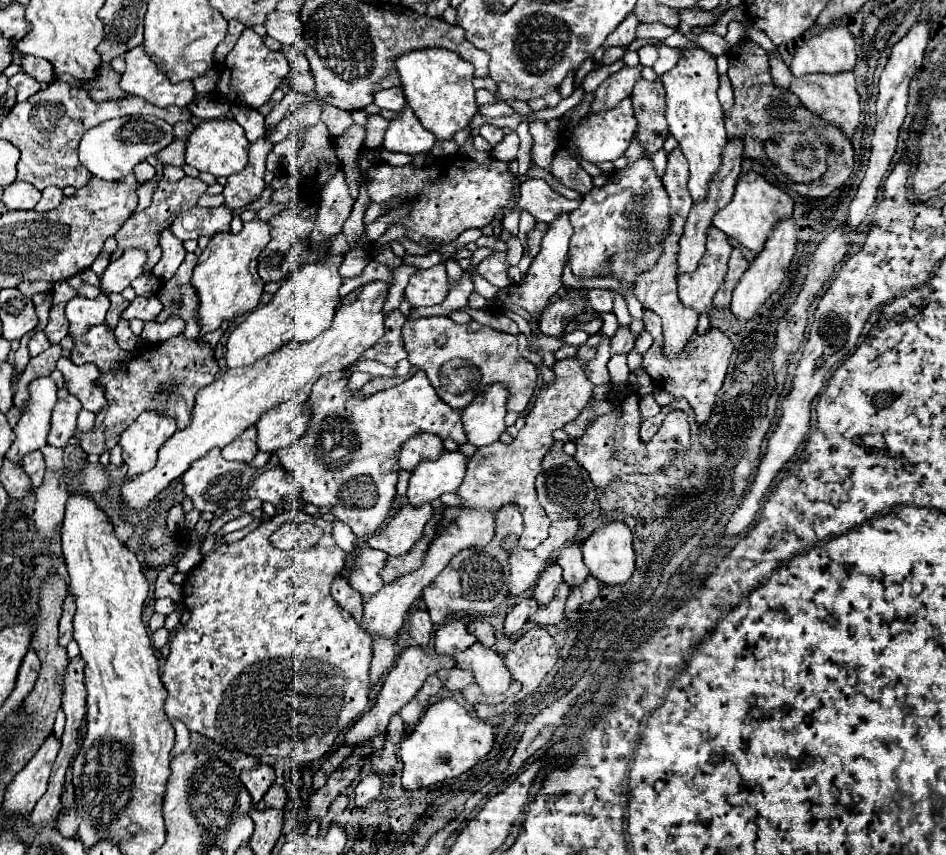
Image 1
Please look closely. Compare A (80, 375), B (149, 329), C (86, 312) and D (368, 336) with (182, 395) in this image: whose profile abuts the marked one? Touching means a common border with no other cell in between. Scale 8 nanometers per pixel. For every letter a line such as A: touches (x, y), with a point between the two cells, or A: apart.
A: touches (98, 379)
B: touches (162, 341)
C: touches (87, 329)
D: touches (194, 403)

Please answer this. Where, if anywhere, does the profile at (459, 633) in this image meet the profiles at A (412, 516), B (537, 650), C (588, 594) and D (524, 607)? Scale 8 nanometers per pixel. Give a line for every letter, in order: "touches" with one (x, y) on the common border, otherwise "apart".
A: apart
B: apart
C: apart
D: apart

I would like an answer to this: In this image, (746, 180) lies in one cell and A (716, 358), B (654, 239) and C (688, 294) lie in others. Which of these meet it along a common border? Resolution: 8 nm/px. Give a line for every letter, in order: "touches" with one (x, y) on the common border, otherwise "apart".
A: apart
B: apart
C: touches (721, 230)

